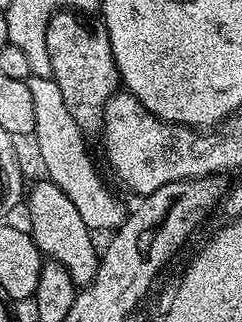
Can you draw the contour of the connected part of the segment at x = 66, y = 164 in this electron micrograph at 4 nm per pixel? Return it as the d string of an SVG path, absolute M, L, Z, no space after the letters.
M32 74L27 80L30 95L34 102L35 131L32 139L36 141L36 149L40 152L40 161L44 164L47 180L52 181L58 187L62 187L62 192L70 198L70 203L74 203L74 208L78 215L82 215L82 223L93 231L99 229L115 230L122 220L120 205L112 201L106 186L100 182L100 177L96 174L96 167L88 155L88 149L84 146L86 140L82 129L74 122L74 117L63 102L62 91L51 76Z

